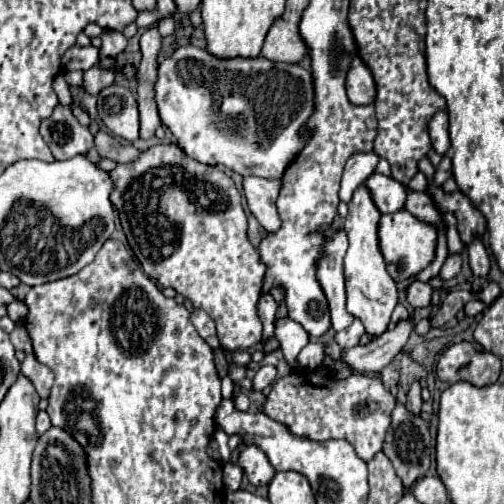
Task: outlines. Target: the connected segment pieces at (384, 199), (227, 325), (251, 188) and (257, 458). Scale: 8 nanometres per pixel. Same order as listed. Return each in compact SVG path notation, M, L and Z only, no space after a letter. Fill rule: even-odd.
M373 173L365 181L365 185L373 193L375 205L379 207L381 213L397 213L397 211L401 211L405 207L407 193L405 193L403 185L397 183L393 177L385 177L385 175Z
M175 143L149 147L135 161L117 165L109 175L115 185L109 199L119 211L121 227L143 271L161 287L173 287L197 309L209 313L217 323L217 335L225 349L233 351L257 345L263 333L257 301L261 297L265 267L259 263L255 247L247 241L247 217L235 183L217 167L195 163Z
M249 175L243 177L243 191L245 191L249 211L263 225L263 229L269 233L277 231L281 227L277 207L275 207L275 199L279 195L279 181Z
M249 445L241 451L241 457L239 457L239 465L243 467L245 475L249 477L249 483L255 485L255 487L261 487L261 485L269 485L271 479L275 477L275 469L273 465L269 463L267 455L263 451L259 451L255 445Z

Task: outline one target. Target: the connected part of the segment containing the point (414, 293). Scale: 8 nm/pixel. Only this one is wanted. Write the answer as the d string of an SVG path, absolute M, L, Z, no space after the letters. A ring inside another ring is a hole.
M413 281L413 283L407 287L407 301L409 301L409 305L413 305L415 309L429 307L429 305L431 305L431 293L433 293L433 287L431 287L429 283Z

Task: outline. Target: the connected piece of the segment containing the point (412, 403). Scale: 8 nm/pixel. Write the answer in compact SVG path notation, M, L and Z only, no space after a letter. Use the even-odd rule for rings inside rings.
M417 381L411 385L411 389L409 389L409 393L407 393L407 409L409 409L411 413L415 413L415 415L421 413L423 405L421 393L422 387L419 387Z

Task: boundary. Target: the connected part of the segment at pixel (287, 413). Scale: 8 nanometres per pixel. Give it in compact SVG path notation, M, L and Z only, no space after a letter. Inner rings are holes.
M293 371L279 377L263 403L263 413L273 421L283 423L293 435L311 441L345 439L349 441L363 461L371 461L381 451L381 441L391 425L391 411L395 397L383 387L379 377L351 373L349 379L333 379L319 371ZM375 403L375 409L367 405Z

